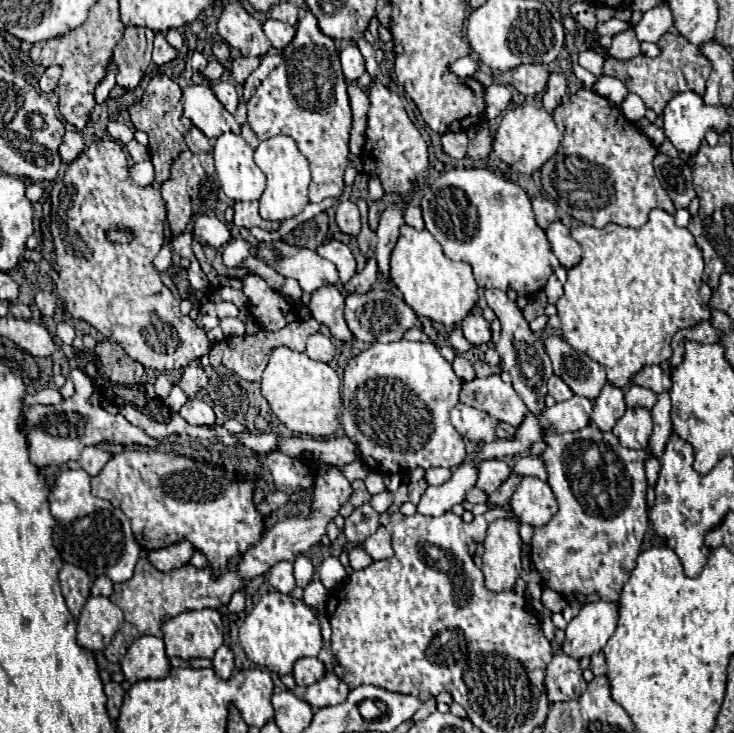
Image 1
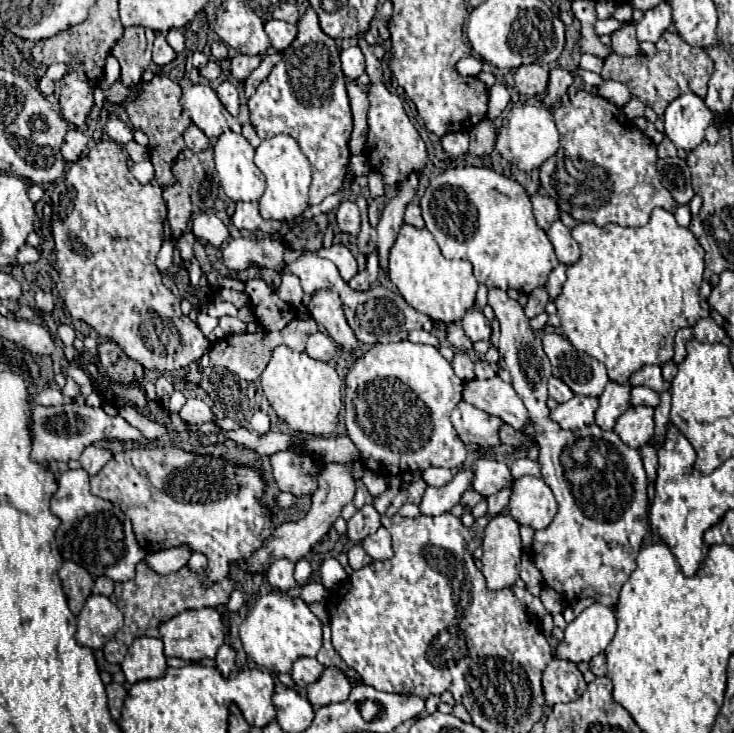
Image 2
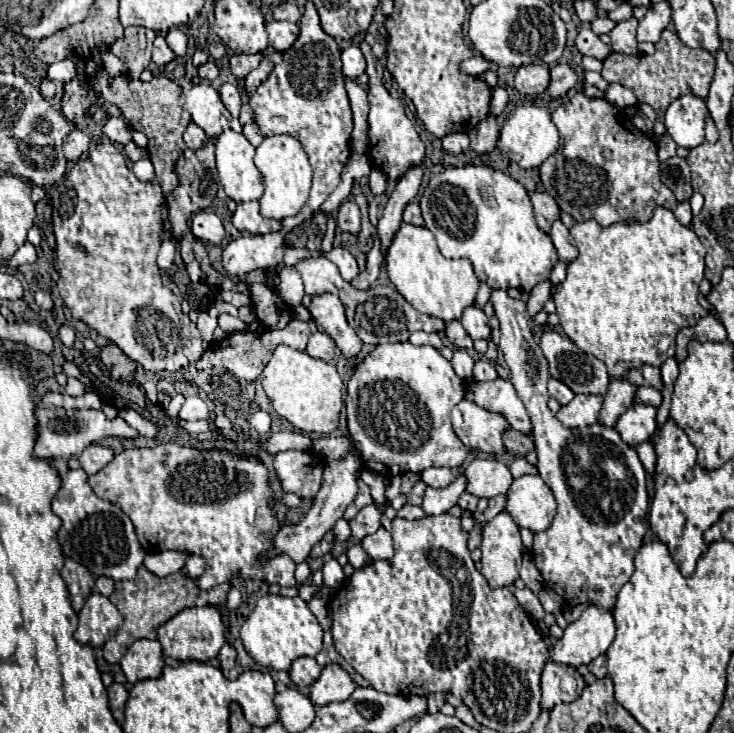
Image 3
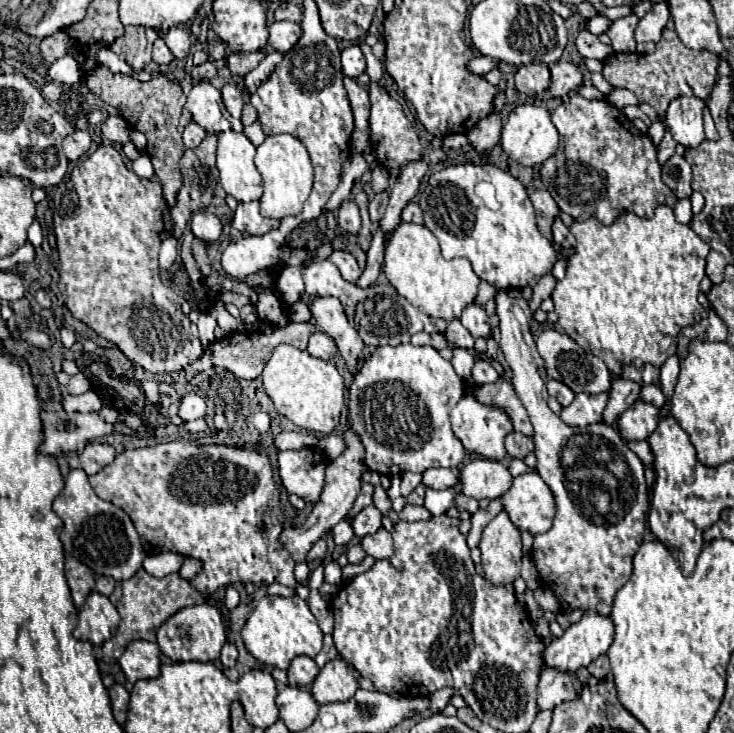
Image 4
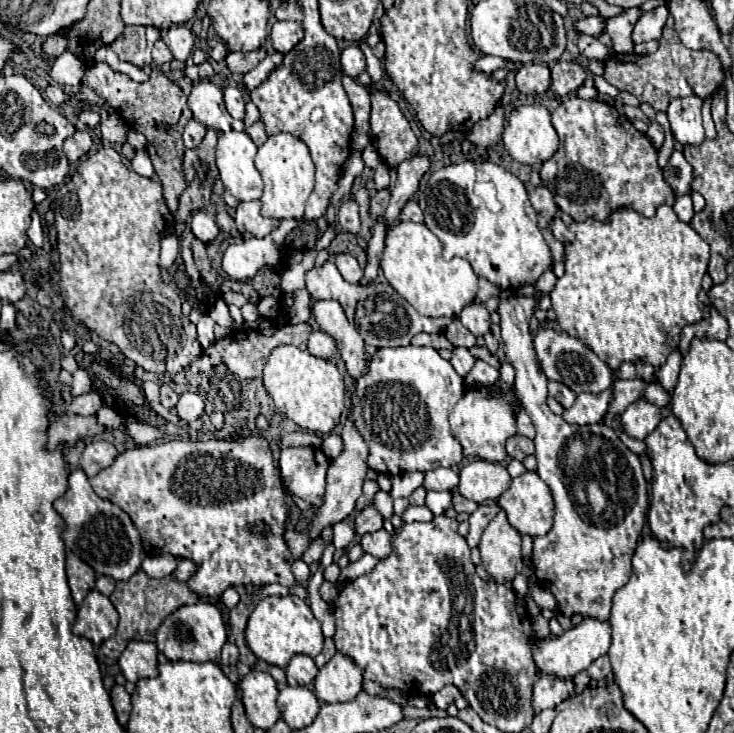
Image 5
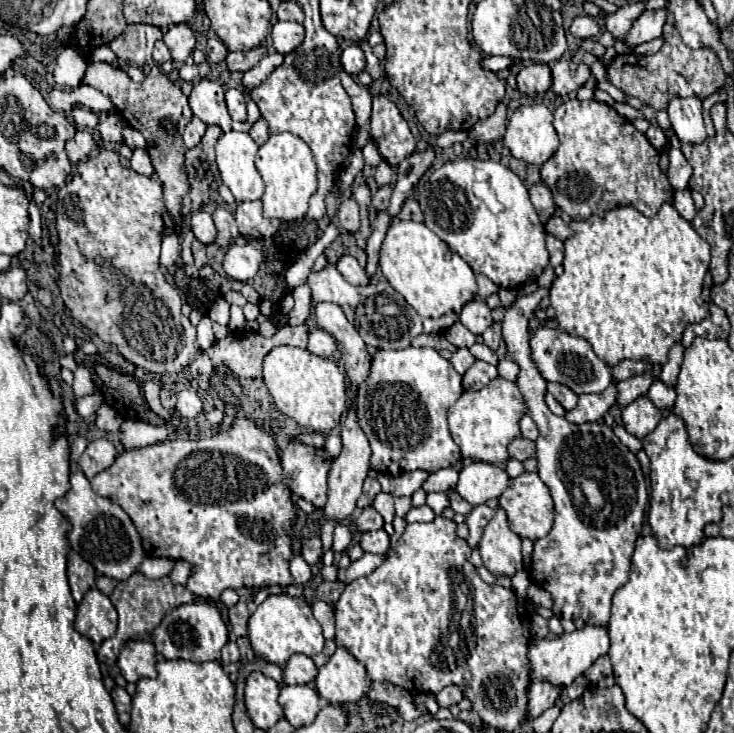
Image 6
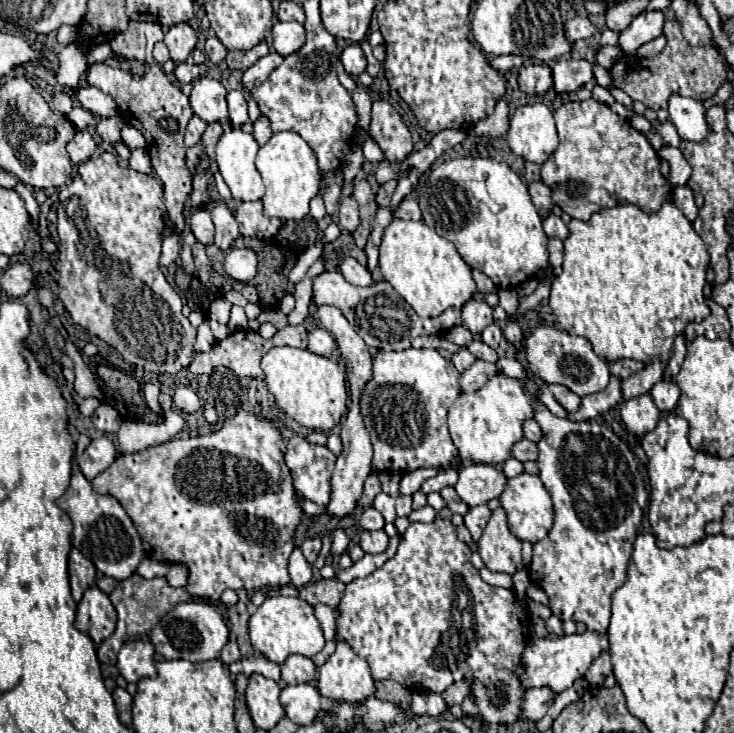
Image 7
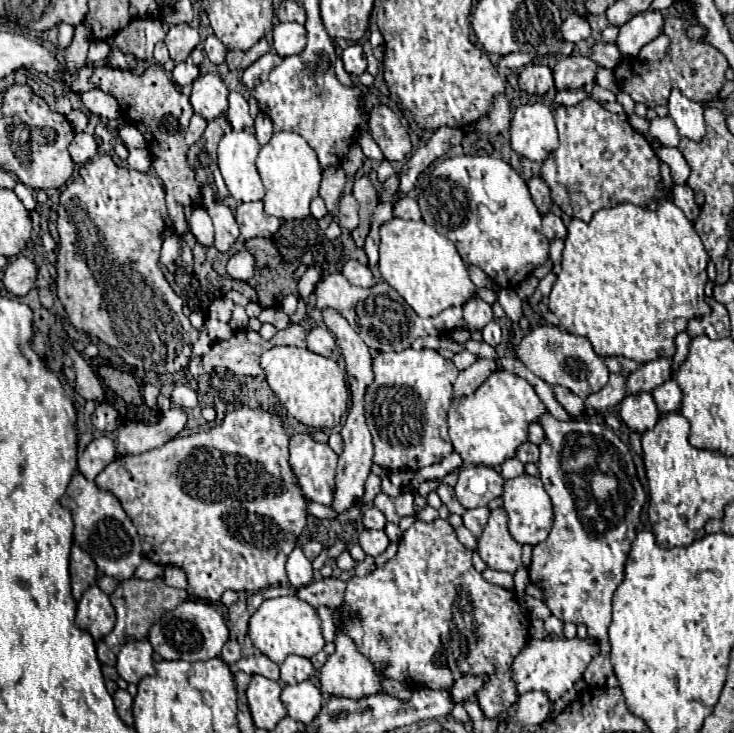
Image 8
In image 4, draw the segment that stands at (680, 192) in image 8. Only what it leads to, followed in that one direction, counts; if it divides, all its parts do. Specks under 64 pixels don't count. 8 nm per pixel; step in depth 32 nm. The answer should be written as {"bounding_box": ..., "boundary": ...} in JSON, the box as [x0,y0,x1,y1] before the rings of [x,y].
{"bounding_box":[674,198,692,224],"boundary":[[[688,198],[680,200],[680,202],[676,204],[676,208],[674,208],[674,214],[676,214],[676,220],[678,220],[680,224],[690,224],[690,220],[692,220],[690,200],[688,200]]]}

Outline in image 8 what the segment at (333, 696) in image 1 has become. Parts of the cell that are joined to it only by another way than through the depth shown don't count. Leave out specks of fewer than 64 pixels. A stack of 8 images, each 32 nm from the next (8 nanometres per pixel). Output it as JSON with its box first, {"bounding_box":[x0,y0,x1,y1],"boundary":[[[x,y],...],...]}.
{"bounding_box":[320,608,384,700],"boundary":[[[338,608],[338,610],[334,610],[334,614],[336,614],[334,618],[336,618],[336,628],[338,628],[338,632],[336,632],[336,652],[334,652],[334,654],[326,660],[326,664],[320,668],[320,690],[322,690],[322,694],[360,700],[360,698],[364,698],[364,696],[370,696],[370,694],[380,692],[384,678],[374,670],[372,662],[356,650],[354,642],[352,642],[344,632],[340,632],[340,628],[342,628],[342,624],[344,624],[342,620],[344,620],[346,612],[342,612],[342,610]]]}

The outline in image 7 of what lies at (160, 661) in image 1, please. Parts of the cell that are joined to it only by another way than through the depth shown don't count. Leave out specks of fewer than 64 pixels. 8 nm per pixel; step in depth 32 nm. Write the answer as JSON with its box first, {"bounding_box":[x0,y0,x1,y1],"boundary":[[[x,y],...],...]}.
{"bounding_box":[118,640,154,682],"boundary":[[[134,640],[122,646],[118,654],[118,670],[126,682],[138,682],[140,678],[154,678],[154,646],[148,640]]]}

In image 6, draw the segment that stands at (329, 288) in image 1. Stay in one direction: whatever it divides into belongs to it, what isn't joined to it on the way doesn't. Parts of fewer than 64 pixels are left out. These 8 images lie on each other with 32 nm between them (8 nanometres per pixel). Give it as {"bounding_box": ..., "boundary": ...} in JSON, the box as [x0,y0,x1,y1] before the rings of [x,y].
{"bounding_box":[314,302,370,394],"boundary":[[[320,302],[314,306],[314,314],[316,314],[316,324],[336,340],[342,360],[346,362],[346,374],[352,380],[352,392],[356,394],[358,384],[370,372],[370,356],[366,352],[364,340],[360,338],[356,328],[346,320],[338,304]]]}

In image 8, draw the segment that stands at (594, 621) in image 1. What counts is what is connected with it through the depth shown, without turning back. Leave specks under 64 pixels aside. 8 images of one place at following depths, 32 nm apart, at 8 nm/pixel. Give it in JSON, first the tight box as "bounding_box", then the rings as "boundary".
{"bounding_box":[512,638,600,700],"boundary":[[[544,638],[530,640],[524,650],[518,654],[512,666],[512,678],[516,680],[518,694],[526,694],[530,690],[548,692],[550,700],[558,700],[566,690],[574,686],[576,680],[582,678],[590,660],[600,652],[600,642],[596,638]]]}

